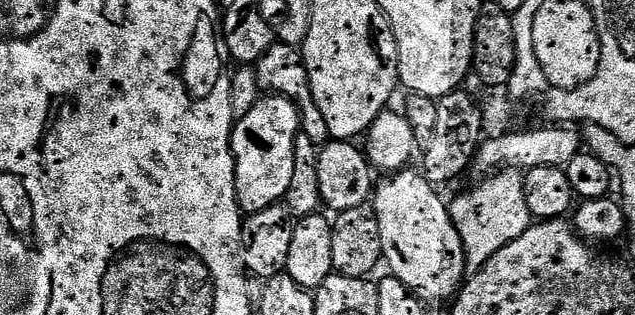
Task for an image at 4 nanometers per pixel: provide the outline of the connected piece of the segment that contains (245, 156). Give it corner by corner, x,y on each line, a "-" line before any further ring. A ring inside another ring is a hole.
276,95
262,96
262,101
257,101
245,114
236,118
233,127
233,158
237,166
235,167
235,183
237,184
237,202
241,204
241,212
245,215
252,215
263,211
264,209
270,209
272,205
278,204
287,195
287,191
291,187
291,175
295,172
295,147
297,146
297,136
303,132
301,127
301,111
297,108
294,101
289,101
285,97
279,97

